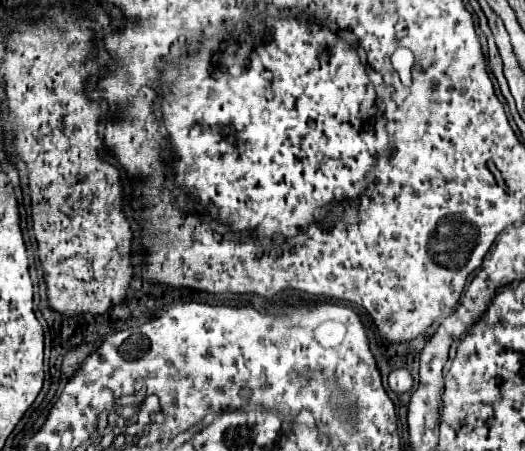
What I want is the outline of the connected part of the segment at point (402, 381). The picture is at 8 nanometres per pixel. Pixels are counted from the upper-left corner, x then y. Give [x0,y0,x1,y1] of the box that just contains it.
[389,368,413,394]

